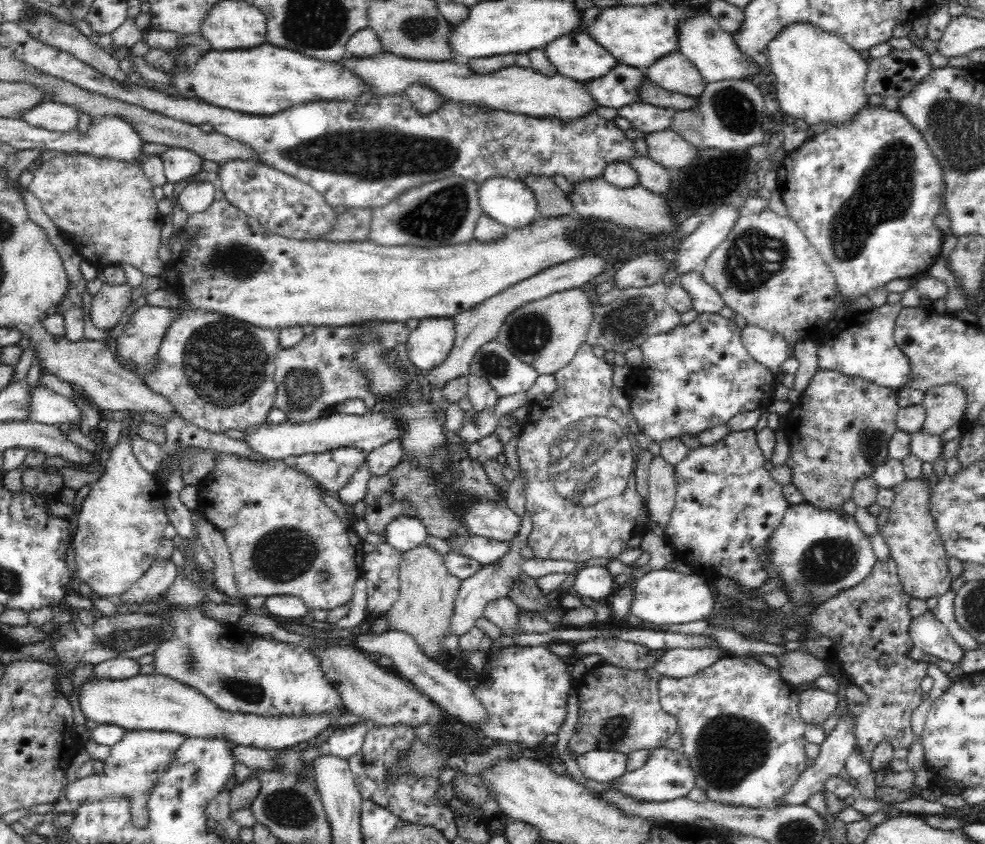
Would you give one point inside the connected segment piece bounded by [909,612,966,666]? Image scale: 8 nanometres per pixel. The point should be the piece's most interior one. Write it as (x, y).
(931, 637)

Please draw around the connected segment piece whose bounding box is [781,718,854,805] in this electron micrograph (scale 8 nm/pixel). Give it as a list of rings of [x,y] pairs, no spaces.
[[[853,718],[839,720],[830,736],[819,745],[820,753],[814,764],[805,768],[781,804],[804,805],[810,794],[824,790],[830,778],[839,776],[846,758],[854,751]]]

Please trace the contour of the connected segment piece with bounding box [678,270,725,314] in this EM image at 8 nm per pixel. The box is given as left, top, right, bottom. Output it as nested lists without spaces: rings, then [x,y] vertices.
[[[700,270],[680,275],[678,279],[683,289],[692,297],[693,308],[699,314],[719,314],[725,306],[718,291],[702,279]]]

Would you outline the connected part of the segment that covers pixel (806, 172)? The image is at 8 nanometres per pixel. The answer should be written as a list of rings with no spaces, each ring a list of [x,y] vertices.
[[[881,104],[879,106],[866,106],[852,119],[845,120],[844,123],[837,126],[830,126],[822,134],[809,138],[802,146],[787,153],[777,168],[776,188],[780,190],[782,200],[790,212],[791,218],[797,222],[810,245],[820,254],[834,273],[839,296],[848,298],[853,303],[856,298],[863,297],[864,292],[868,292],[870,288],[880,288],[894,278],[906,279],[910,276],[924,275],[925,271],[941,256],[941,247],[945,236],[934,223],[934,218],[938,214],[944,213],[944,202],[942,202],[944,184],[944,174],[939,161],[920,130],[916,129],[916,126],[912,125],[904,117],[904,114],[898,110],[888,110]]]

